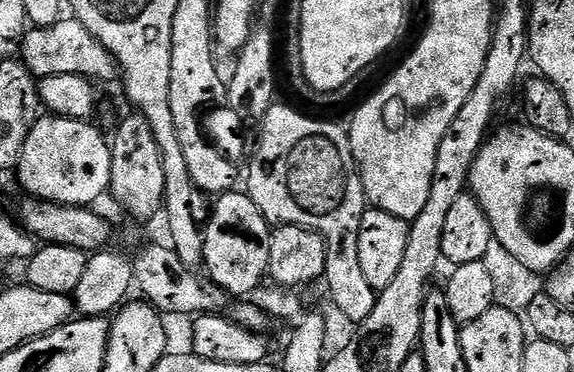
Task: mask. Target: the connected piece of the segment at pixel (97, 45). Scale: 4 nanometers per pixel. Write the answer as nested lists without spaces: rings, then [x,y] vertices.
[[[62,18],[51,28],[30,27],[21,37],[19,47],[19,58],[25,63],[27,70],[31,70],[31,74],[38,78],[51,74],[75,74],[84,76],[86,80],[100,82],[118,79],[119,76],[117,59],[76,18]]]

